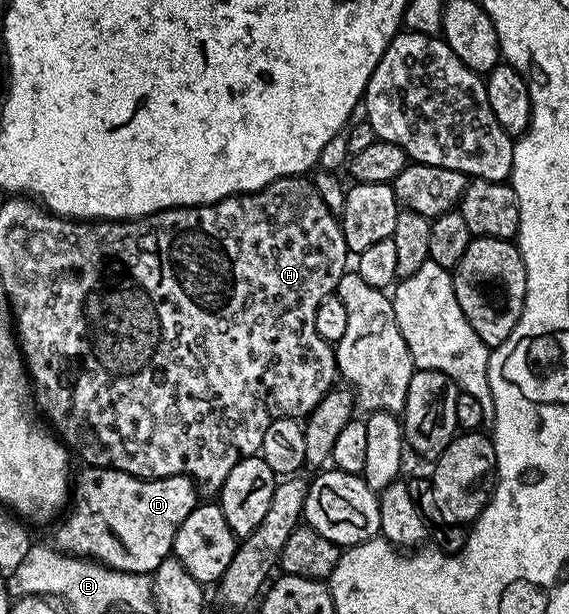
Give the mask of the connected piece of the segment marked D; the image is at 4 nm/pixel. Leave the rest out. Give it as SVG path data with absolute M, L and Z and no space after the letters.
M86 466L79 474L77 471L73 479L72 501L68 506L70 515L57 523L59 526L54 530L53 545L79 558L93 558L95 562L102 562L113 570L150 574L164 559L171 557L180 524L184 524L187 516L199 505L197 493L194 479L184 474L167 478L137 478L119 470L108 470L105 466Z

